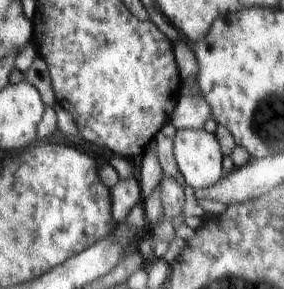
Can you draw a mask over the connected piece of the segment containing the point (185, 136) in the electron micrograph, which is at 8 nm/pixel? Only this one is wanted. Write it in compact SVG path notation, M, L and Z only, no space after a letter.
M178 129L174 135L173 154L181 182L194 190L212 187L224 175L220 144L215 134L200 129Z

